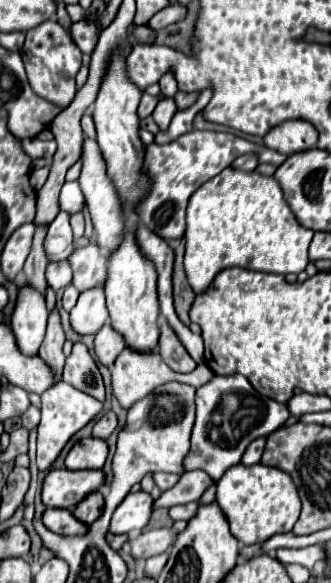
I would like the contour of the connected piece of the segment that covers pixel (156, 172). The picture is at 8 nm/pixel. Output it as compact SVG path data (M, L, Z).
M190 131L172 143L148 145L146 147L146 169L150 177L154 179L154 187L150 195L146 197L144 205L138 207L140 221L150 231L158 233L164 239L182 237L184 227L186 227L186 205L192 193L200 185L204 185L204 181L210 181L222 169L230 167L236 157L246 155L246 153L254 153L258 157L258 163L272 163L276 167L286 159L282 153L268 149L264 145L256 145L232 133L216 133L216 131Z

